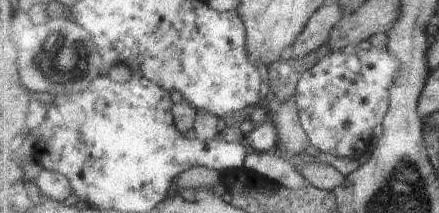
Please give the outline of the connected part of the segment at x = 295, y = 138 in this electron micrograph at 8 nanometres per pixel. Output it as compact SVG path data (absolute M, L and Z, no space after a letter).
M296 97L285 101L274 111L274 115L281 138L279 145L284 145L284 148L287 148L288 155L294 151L302 152L301 158L304 158L304 150L311 142L309 133L302 123L300 106Z

